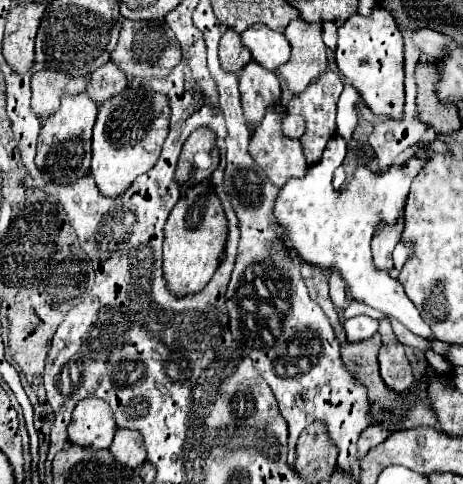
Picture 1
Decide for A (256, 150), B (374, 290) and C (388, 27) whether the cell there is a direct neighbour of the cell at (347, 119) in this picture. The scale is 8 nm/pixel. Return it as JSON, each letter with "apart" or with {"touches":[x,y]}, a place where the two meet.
{"A":"apart","B":{"touches":[342,137]},"C":{"touches":[353,87]}}

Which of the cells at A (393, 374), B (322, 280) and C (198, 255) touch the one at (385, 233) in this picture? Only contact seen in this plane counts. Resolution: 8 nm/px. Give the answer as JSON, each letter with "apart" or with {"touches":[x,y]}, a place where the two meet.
{"A":"apart","B":"apart","C":"apart"}

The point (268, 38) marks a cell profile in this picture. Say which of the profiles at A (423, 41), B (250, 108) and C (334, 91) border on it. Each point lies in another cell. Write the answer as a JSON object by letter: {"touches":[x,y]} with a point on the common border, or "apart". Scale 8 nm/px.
{"A":"apart","B":{"touches":[261,65]},"C":"apart"}

